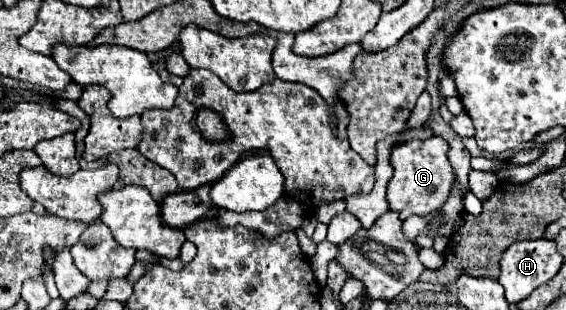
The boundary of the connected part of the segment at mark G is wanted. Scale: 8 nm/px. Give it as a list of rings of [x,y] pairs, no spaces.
[[[437,135],[425,141],[411,139],[393,147],[391,165],[395,173],[387,187],[387,201],[391,211],[399,213],[401,219],[407,219],[411,215],[429,215],[443,207],[455,183],[455,173],[447,159],[447,151],[449,143]]]

